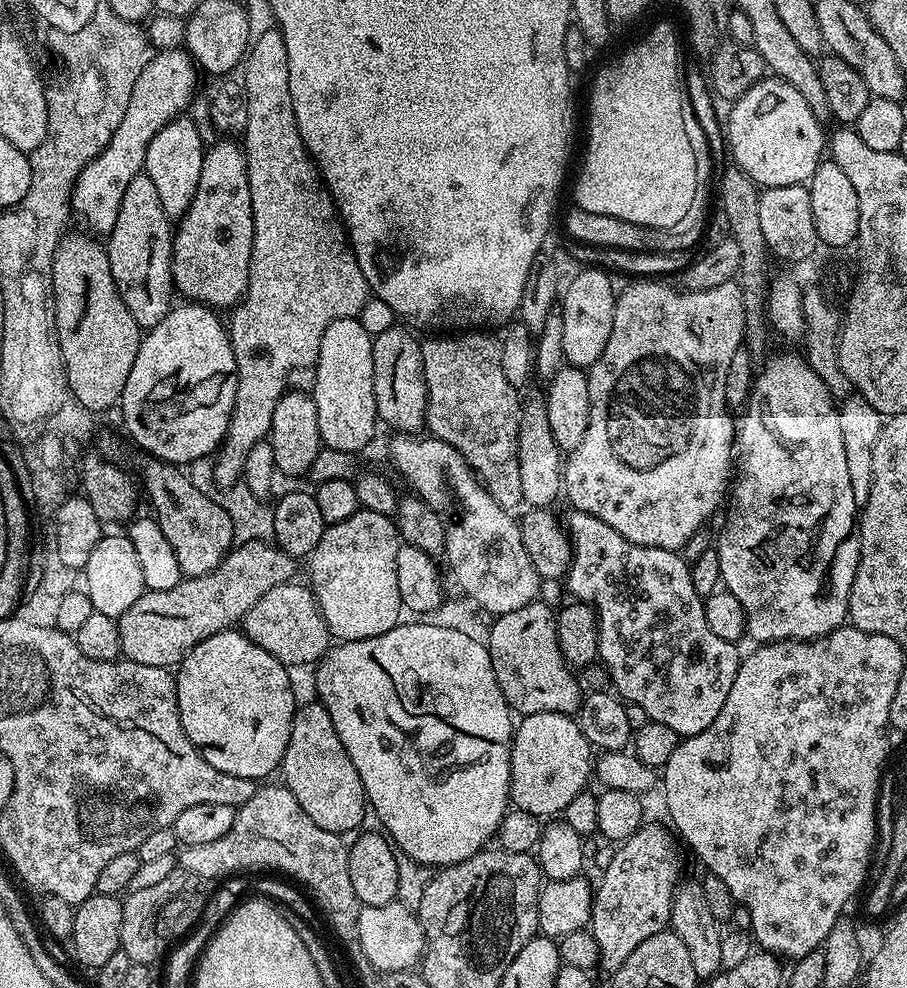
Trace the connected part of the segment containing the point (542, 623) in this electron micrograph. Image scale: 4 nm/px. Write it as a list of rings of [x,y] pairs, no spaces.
[[[533,602],[491,622],[492,629],[486,635],[490,662],[494,666],[494,678],[498,678],[498,686],[513,713],[521,717],[539,712],[579,713],[582,691],[576,681],[577,673],[560,649],[554,608]]]

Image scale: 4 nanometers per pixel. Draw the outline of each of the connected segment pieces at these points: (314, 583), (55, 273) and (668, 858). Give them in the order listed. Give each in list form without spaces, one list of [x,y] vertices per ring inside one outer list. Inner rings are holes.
[[[365,508],[350,514],[346,522],[325,527],[322,539],[310,557],[310,587],[328,631],[337,641],[374,638],[401,623],[398,586],[401,543],[393,517],[374,514]]]
[[[83,235],[60,237],[52,259],[52,304],[56,307],[56,333],[66,383],[78,403],[99,414],[119,405],[134,358],[138,358],[142,329],[118,294],[107,247],[99,239]]]
[[[645,823],[608,860],[604,877],[594,888],[590,931],[600,951],[599,971],[617,972],[626,958],[654,934],[665,931],[672,918],[672,903],[681,883],[680,864],[672,847],[677,837],[659,823]]]

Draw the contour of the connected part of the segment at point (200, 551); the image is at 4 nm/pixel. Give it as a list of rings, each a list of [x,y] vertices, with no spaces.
[[[136,454],[140,456],[136,456],[132,460],[132,464],[134,467],[136,467],[135,475],[138,477],[140,475],[139,483],[142,485],[144,483],[144,488],[146,491],[148,491],[148,500],[150,503],[152,503],[152,512],[151,515],[154,517],[154,519],[157,520],[158,523],[160,523],[160,529],[162,530],[162,534],[166,534],[166,542],[170,542],[170,546],[174,546],[174,558],[178,558],[178,566],[180,567],[181,573],[185,577],[189,576],[202,576],[204,574],[210,574],[218,565],[224,561],[225,555],[232,551],[234,547],[234,537],[232,535],[232,519],[230,518],[230,514],[226,511],[226,509],[223,506],[223,503],[219,499],[211,500],[210,497],[207,496],[205,489],[201,487],[197,481],[193,480],[191,475],[183,467],[177,466],[175,464],[168,464],[164,460],[158,459],[157,456],[149,456],[147,454]]]

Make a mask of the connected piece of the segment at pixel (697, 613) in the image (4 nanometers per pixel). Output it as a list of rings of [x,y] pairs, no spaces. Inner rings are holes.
[[[585,512],[569,513],[566,527],[572,540],[572,565],[568,567],[566,592],[596,610],[598,660],[610,677],[611,687],[628,704],[642,706],[649,721],[670,726],[680,738],[706,730],[718,718],[718,710],[726,706],[742,656],[736,653],[736,644],[717,638],[706,626],[704,600],[694,590],[690,565],[679,551],[631,544],[618,530],[610,530],[606,522]]]

